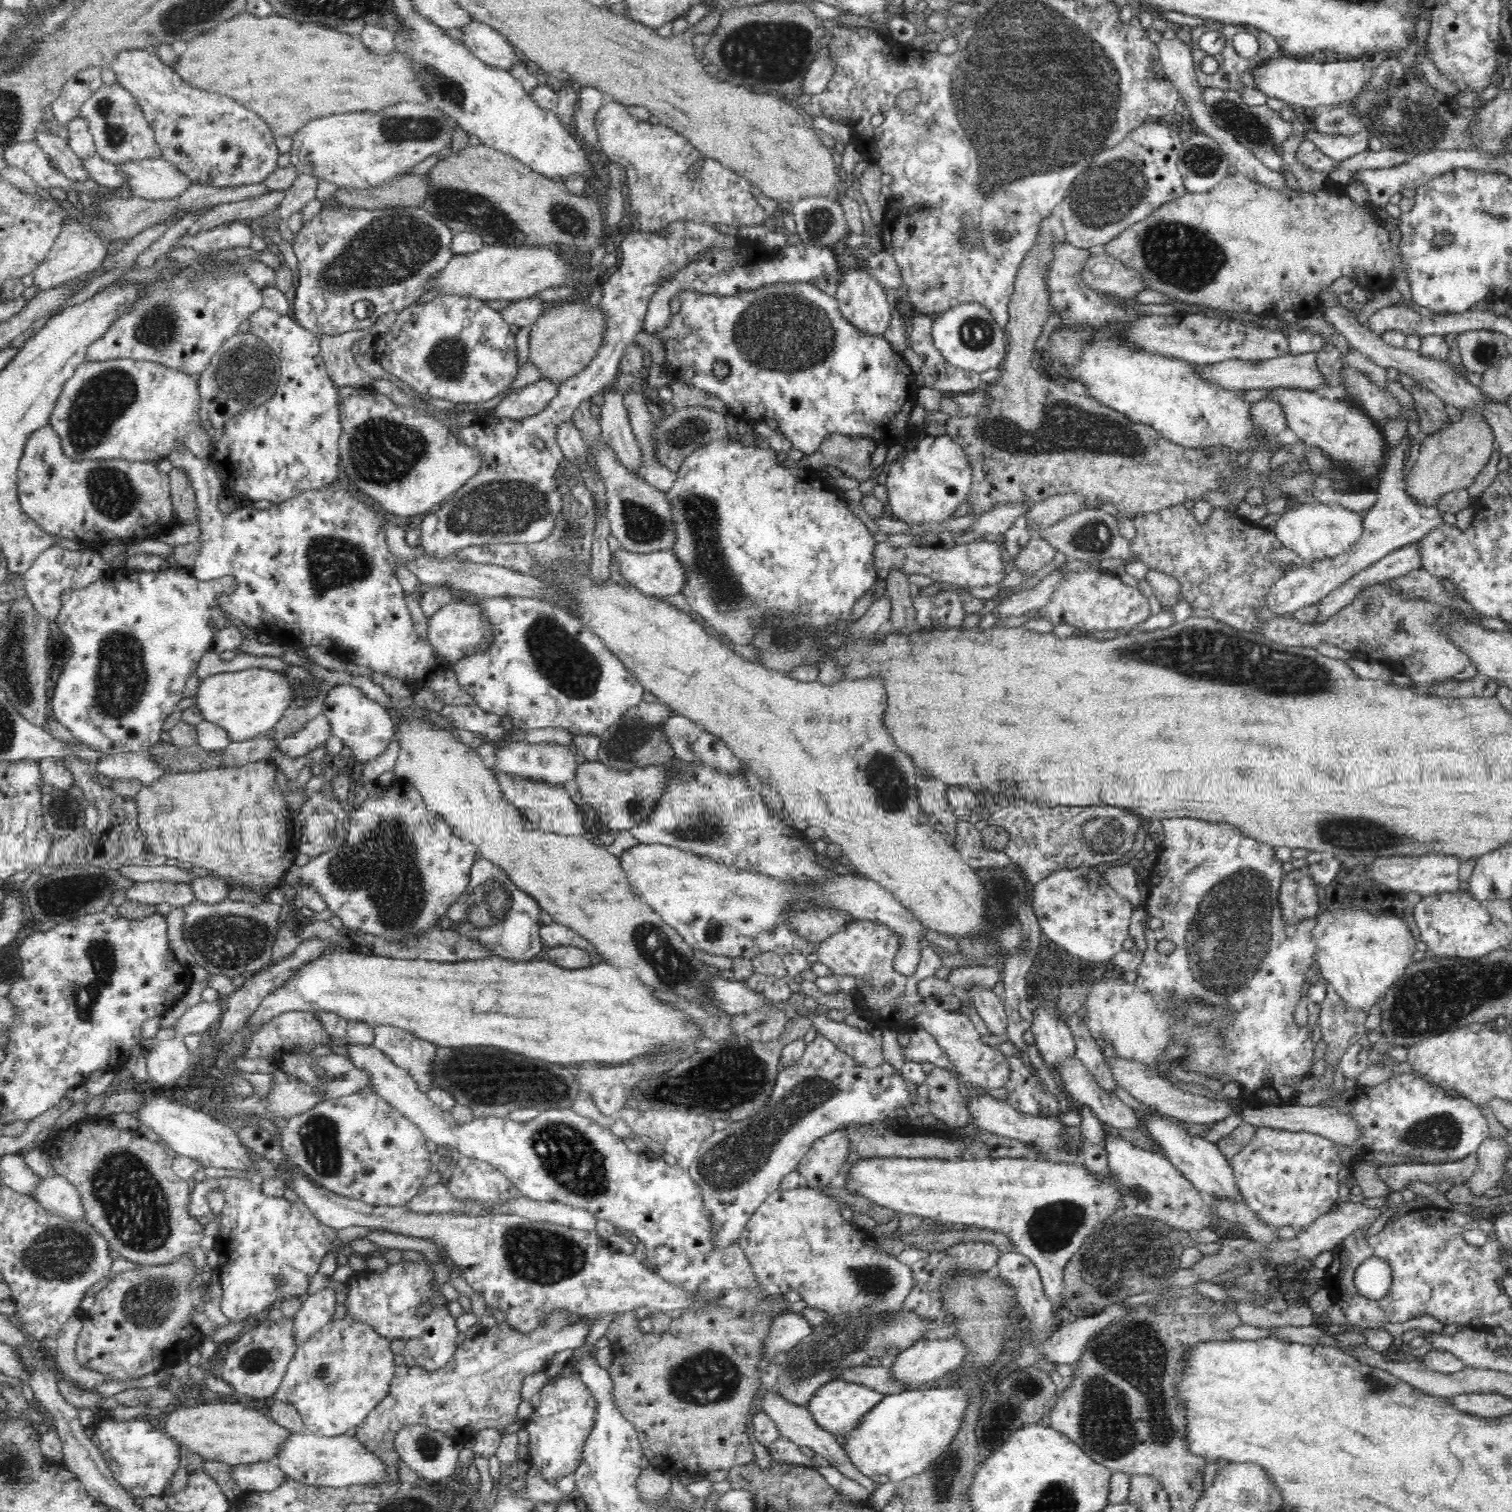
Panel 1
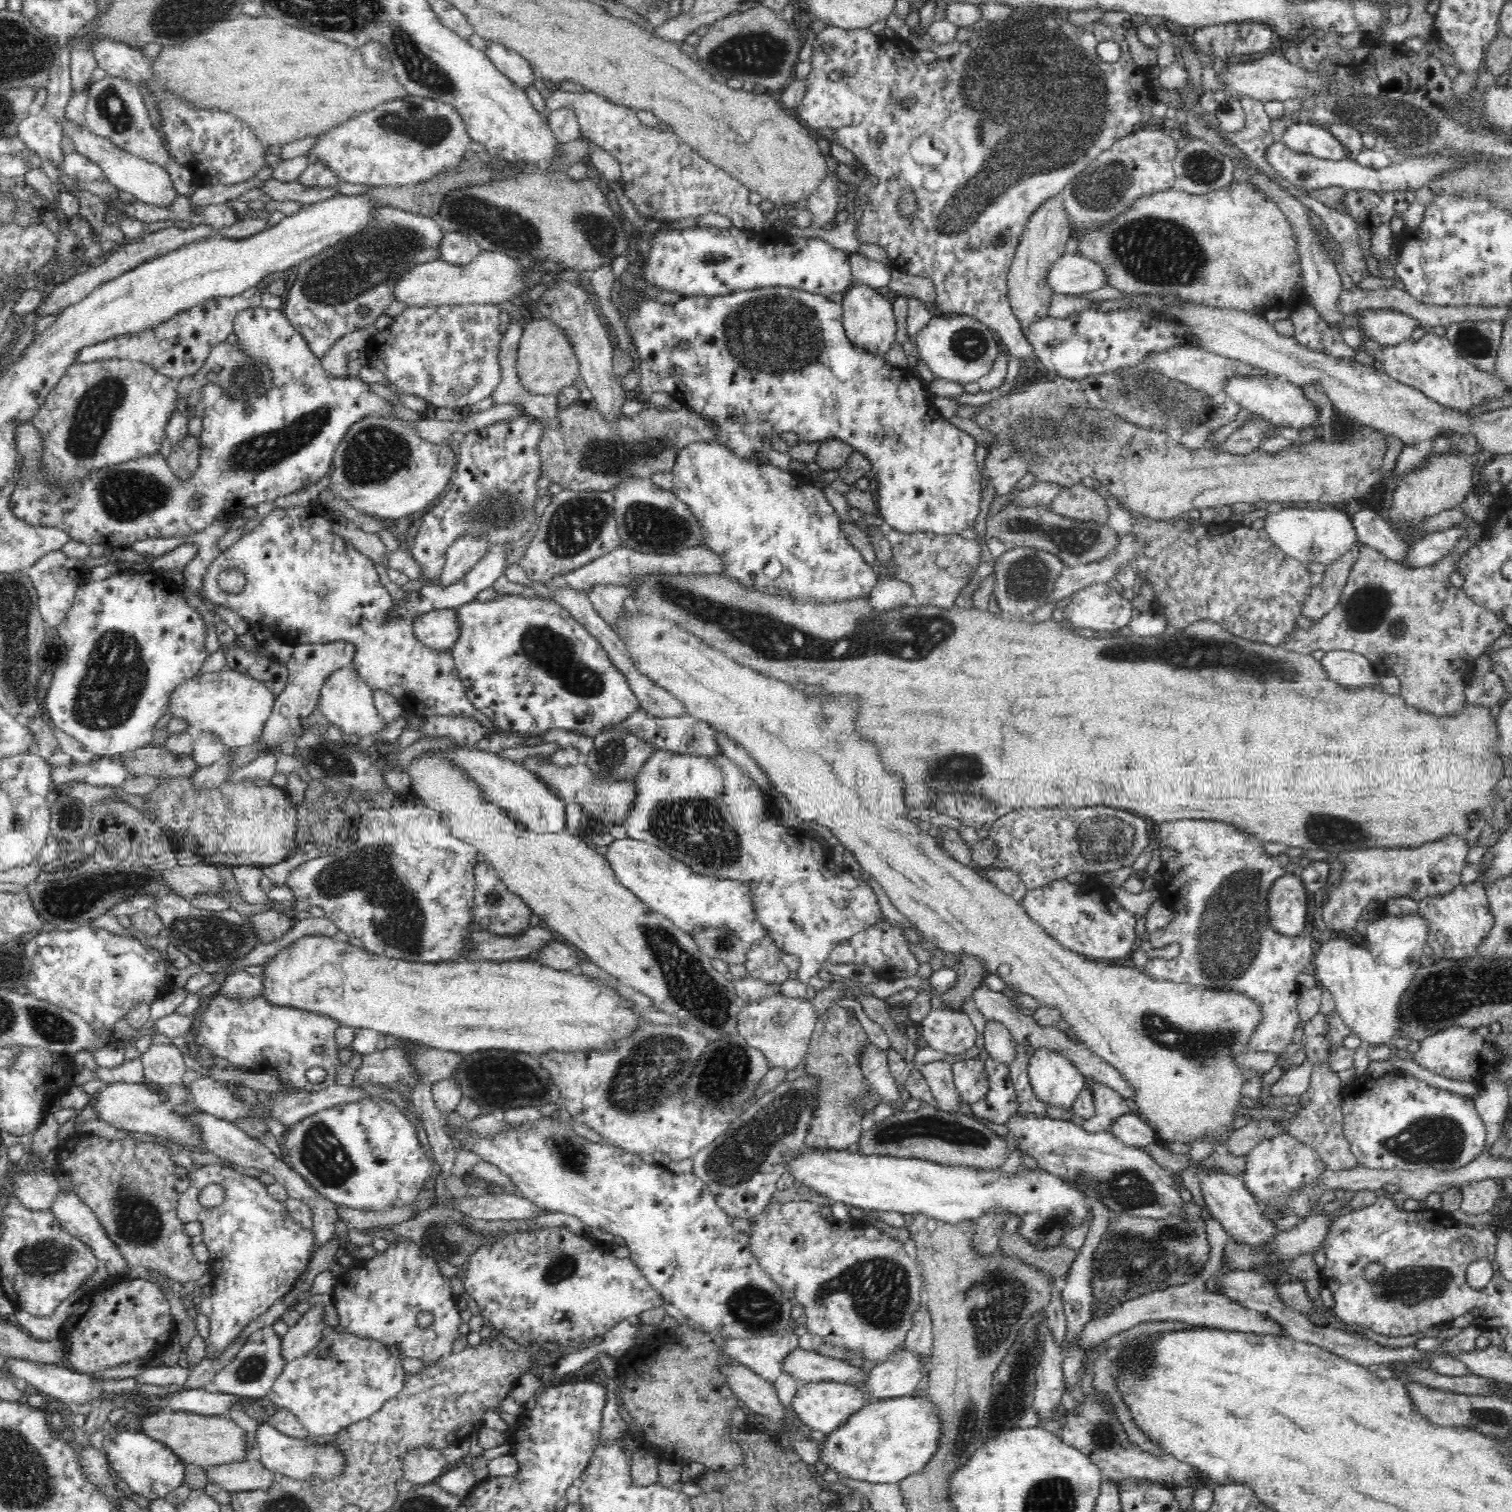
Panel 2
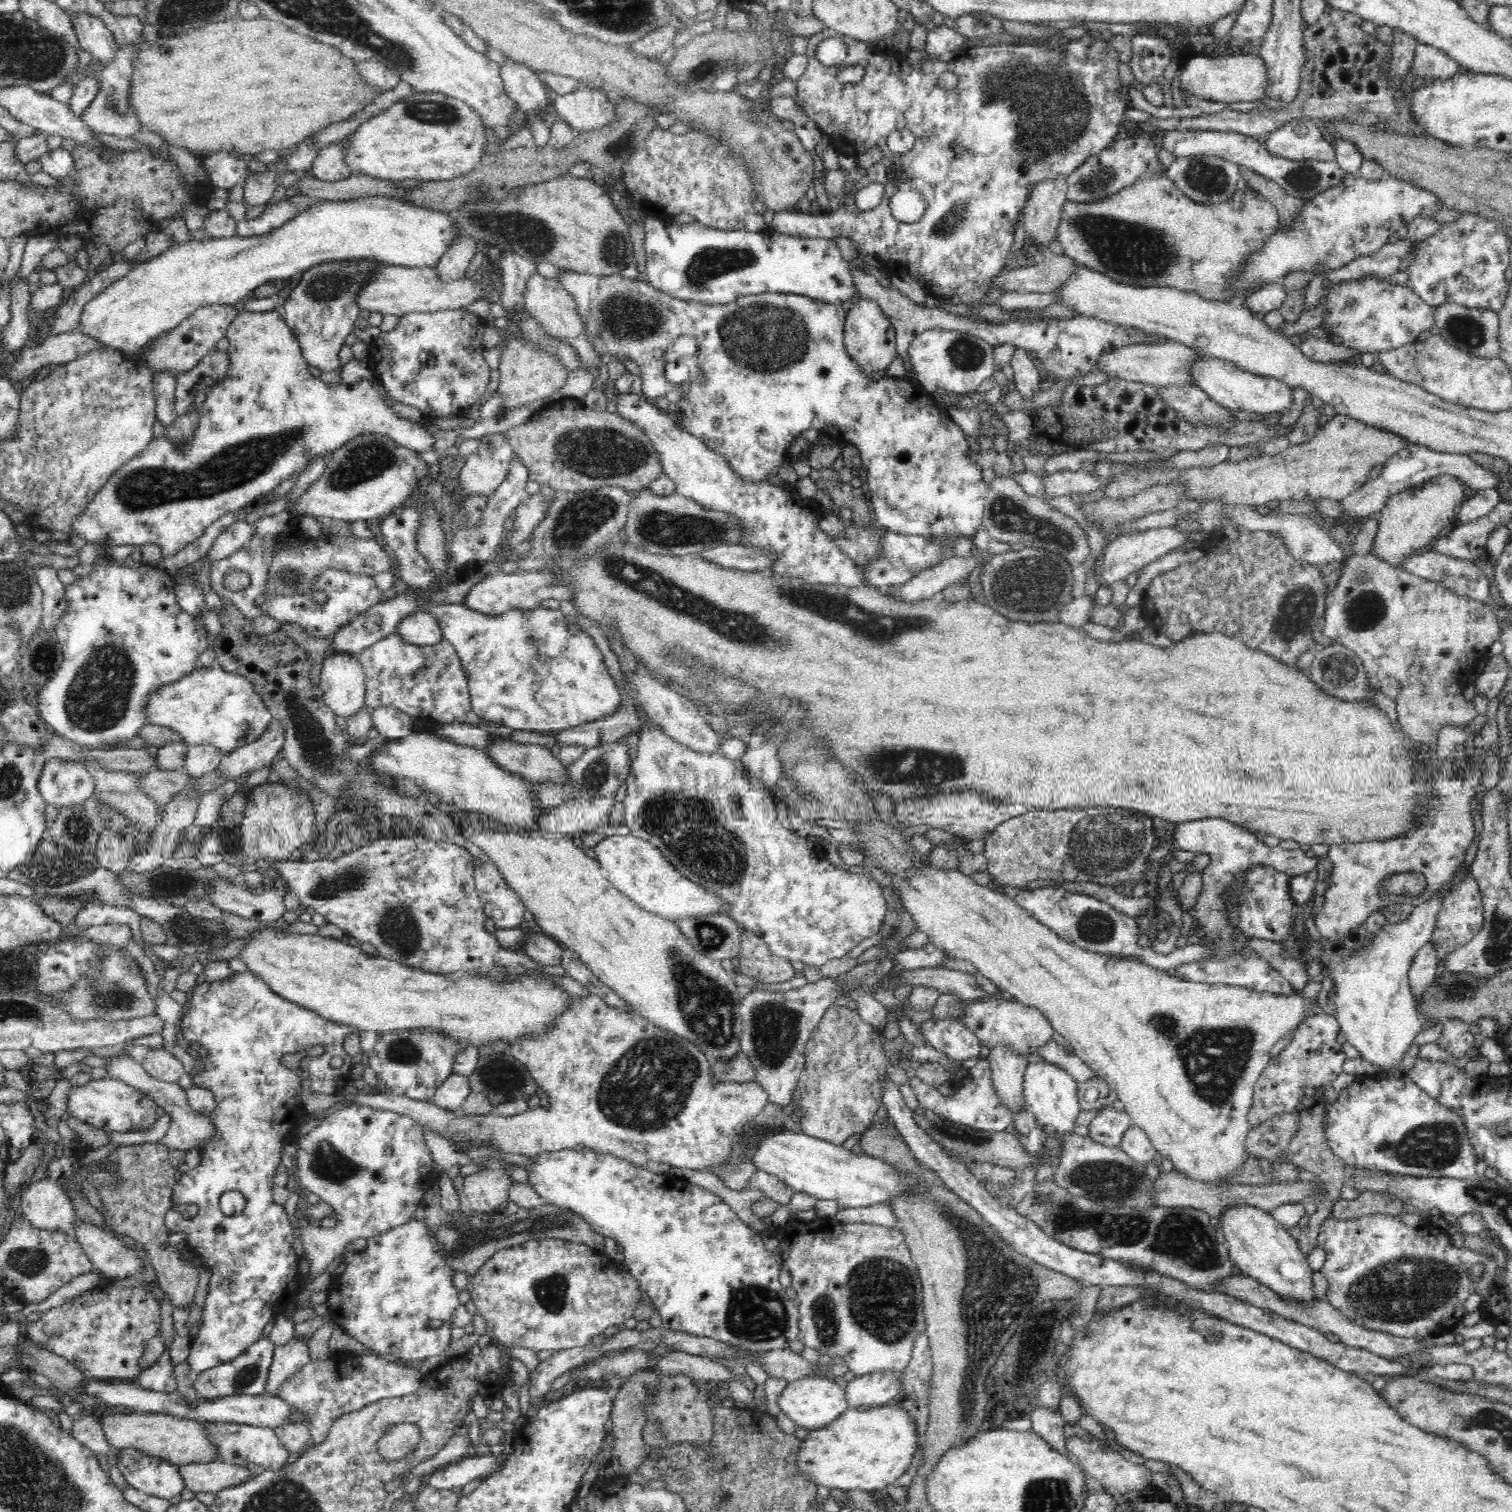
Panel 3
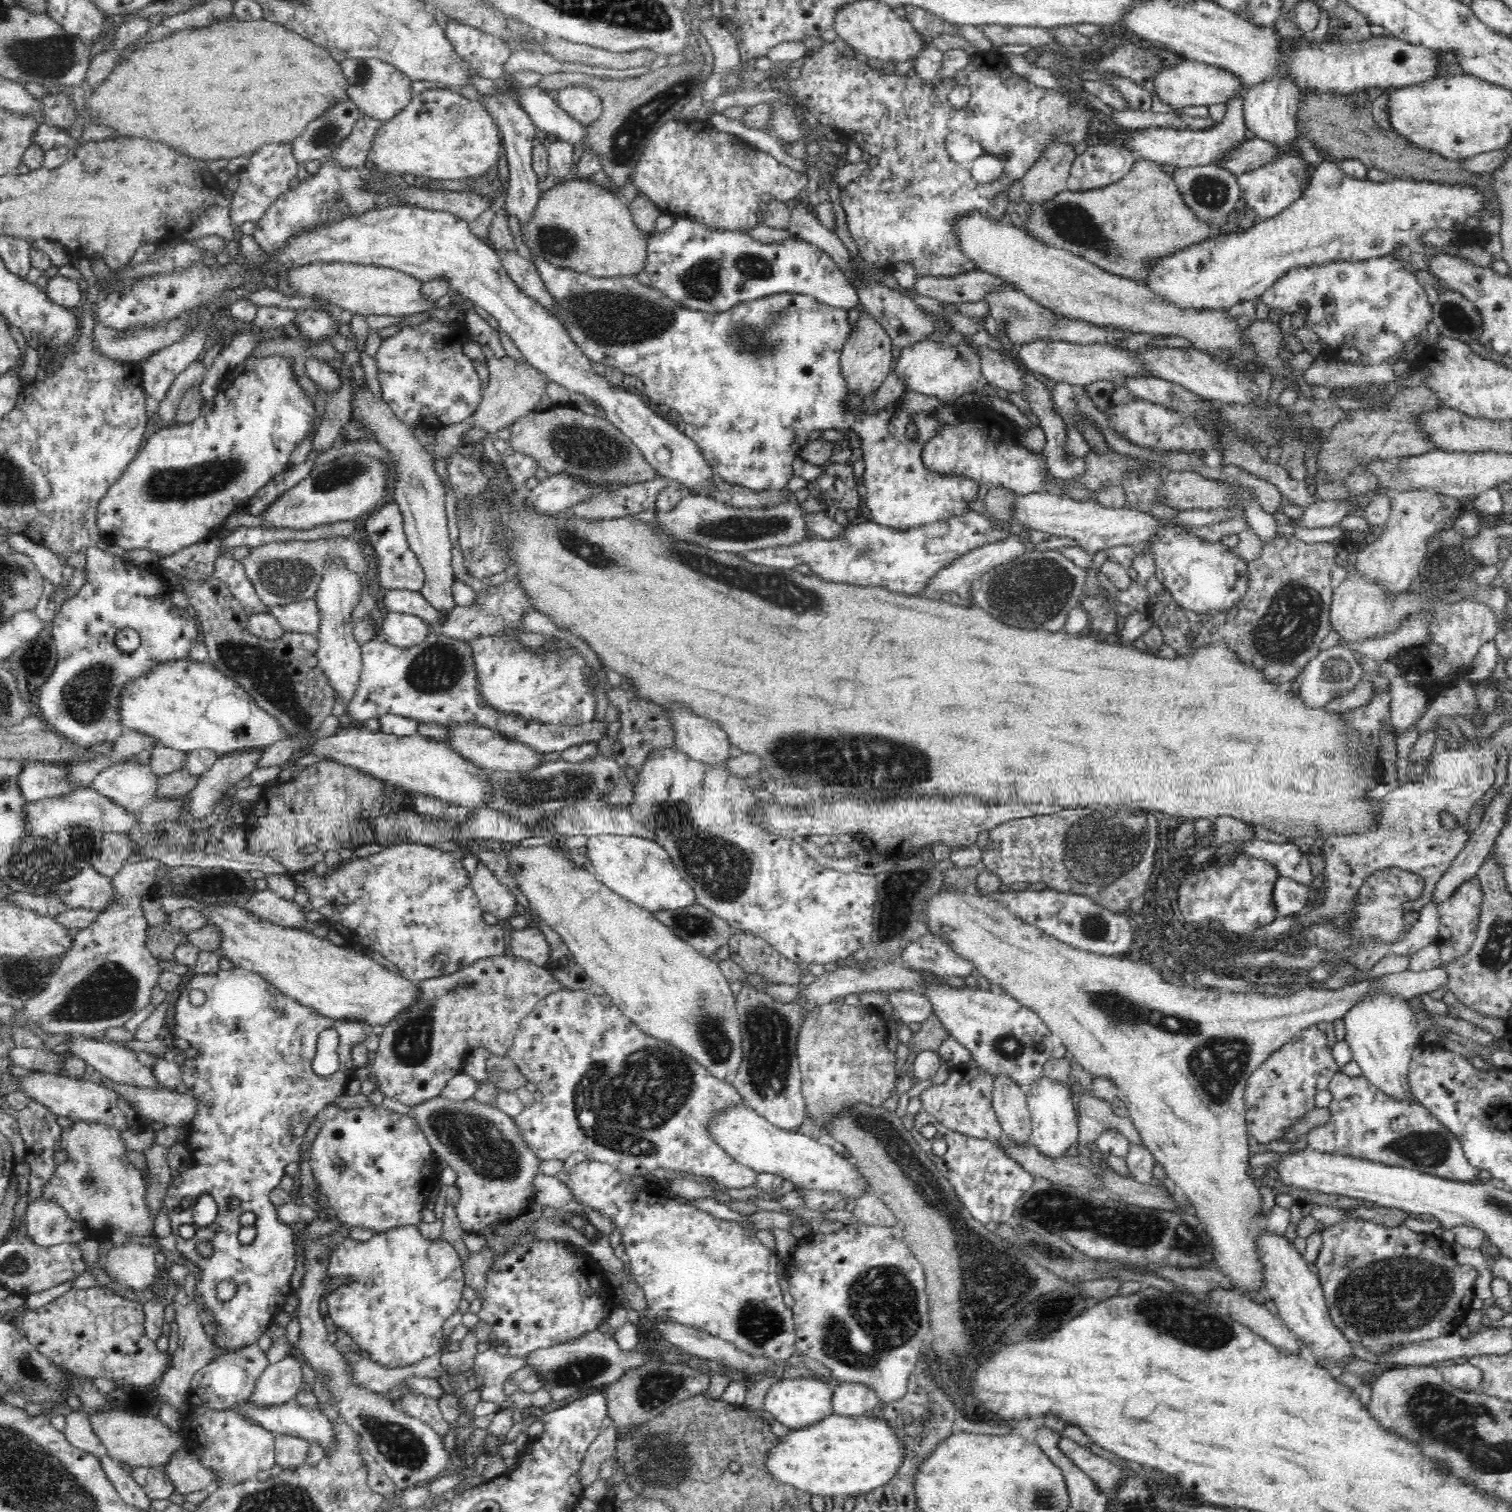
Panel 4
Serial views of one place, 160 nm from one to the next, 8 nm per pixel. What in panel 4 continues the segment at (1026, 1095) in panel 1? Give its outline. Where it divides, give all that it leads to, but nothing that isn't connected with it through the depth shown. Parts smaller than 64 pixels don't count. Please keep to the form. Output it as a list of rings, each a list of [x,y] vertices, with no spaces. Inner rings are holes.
[[[972,1060],[961,1066],[953,1066],[950,1078],[944,1084],[932,1085],[919,1095],[922,1109],[937,1118],[949,1130],[972,1138],[986,1139],[990,1143],[1004,1136],[1002,1124],[993,1108],[993,1076]]]

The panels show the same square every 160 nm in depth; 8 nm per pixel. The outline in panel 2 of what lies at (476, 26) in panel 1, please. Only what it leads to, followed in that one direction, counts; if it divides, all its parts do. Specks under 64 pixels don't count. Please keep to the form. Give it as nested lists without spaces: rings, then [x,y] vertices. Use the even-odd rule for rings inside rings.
[[[487,41],[485,55],[502,74],[516,81],[516,84],[524,90],[538,78],[530,63],[519,52],[500,42]]]

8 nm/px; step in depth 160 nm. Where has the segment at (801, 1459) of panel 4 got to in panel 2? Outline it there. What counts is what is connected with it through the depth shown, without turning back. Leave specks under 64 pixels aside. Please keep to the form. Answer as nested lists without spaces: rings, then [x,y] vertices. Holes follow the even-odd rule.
[[[904,1395],[903,1397],[885,1398],[885,1399],[873,1399],[864,1408],[858,1410],[856,1414],[852,1414],[843,1426],[840,1426],[838,1430],[828,1433],[826,1440],[822,1441],[818,1450],[818,1458],[826,1464],[826,1468],[830,1468],[837,1472],[839,1475],[844,1475],[852,1479],[866,1480],[866,1482],[873,1483],[899,1483],[904,1478],[908,1478],[912,1474],[922,1473],[922,1470],[926,1468],[928,1462],[934,1458],[934,1454],[938,1452],[940,1448],[940,1438],[944,1436],[944,1429],[942,1429],[942,1417],[940,1417],[940,1409],[936,1407],[936,1403],[932,1399],[926,1398],[925,1395]]]

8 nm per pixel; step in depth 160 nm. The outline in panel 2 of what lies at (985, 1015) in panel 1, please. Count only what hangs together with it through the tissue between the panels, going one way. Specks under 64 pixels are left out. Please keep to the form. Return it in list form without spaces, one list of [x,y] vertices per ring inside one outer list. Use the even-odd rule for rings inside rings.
[[[988,1019],[983,1033],[985,1049],[988,1056],[1000,1059],[1008,1065],[1016,1054],[1016,1039],[1004,1023],[996,1019]]]

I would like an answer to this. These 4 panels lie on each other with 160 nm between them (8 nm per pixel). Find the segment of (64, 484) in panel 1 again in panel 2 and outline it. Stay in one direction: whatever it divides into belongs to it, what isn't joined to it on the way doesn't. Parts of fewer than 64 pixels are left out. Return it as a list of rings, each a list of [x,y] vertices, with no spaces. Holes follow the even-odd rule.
[[[262,305],[242,310],[234,322],[237,342],[250,356],[264,358],[274,372],[272,388],[266,396],[254,398],[252,403],[232,400],[214,383],[204,388],[206,414],[203,430],[198,437],[201,446],[198,472],[192,480],[180,482],[174,476],[167,459],[158,452],[154,456],[137,458],[117,465],[100,467],[90,471],[77,481],[67,485],[50,483],[44,469],[44,439],[39,428],[32,423],[20,426],[16,431],[16,444],[21,454],[19,479],[11,495],[10,506],[16,517],[34,526],[59,528],[76,542],[101,544],[113,547],[129,547],[147,538],[183,537],[200,532],[214,524],[220,511],[240,514],[244,508],[255,507],[262,502],[276,500],[278,496],[290,496],[316,486],[330,474],[337,446],[350,426],[364,415],[382,413],[394,415],[387,400],[378,396],[358,377],[338,378],[322,368],[321,358],[312,351],[308,340],[286,318],[283,309],[274,310]]]

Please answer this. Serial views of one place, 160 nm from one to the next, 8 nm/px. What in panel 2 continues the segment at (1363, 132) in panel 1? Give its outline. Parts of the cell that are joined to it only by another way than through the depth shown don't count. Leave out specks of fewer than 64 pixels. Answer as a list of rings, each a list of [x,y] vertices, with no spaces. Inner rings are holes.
[[[1297,122],[1286,128],[1281,141],[1294,152],[1310,154],[1324,160],[1349,159],[1351,152],[1325,127]]]

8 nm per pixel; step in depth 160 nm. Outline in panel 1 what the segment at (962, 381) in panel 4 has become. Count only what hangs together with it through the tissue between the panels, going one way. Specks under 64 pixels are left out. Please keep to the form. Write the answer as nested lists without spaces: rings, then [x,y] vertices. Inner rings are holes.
[[[963,302],[933,316],[932,338],[948,363],[967,371],[984,372],[1000,368],[1007,354],[1007,334],[996,323],[992,311],[980,302]]]

